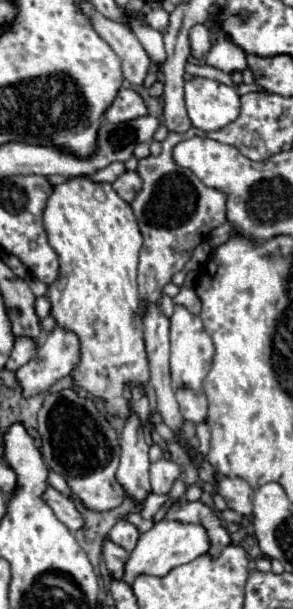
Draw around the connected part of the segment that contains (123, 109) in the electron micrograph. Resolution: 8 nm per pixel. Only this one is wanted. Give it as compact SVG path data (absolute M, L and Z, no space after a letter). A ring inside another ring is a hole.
M121 88L113 100L113 104L105 110L103 118L107 122L123 122L123 120L133 120L139 116L147 114L147 106L143 98L133 90L133 88Z

